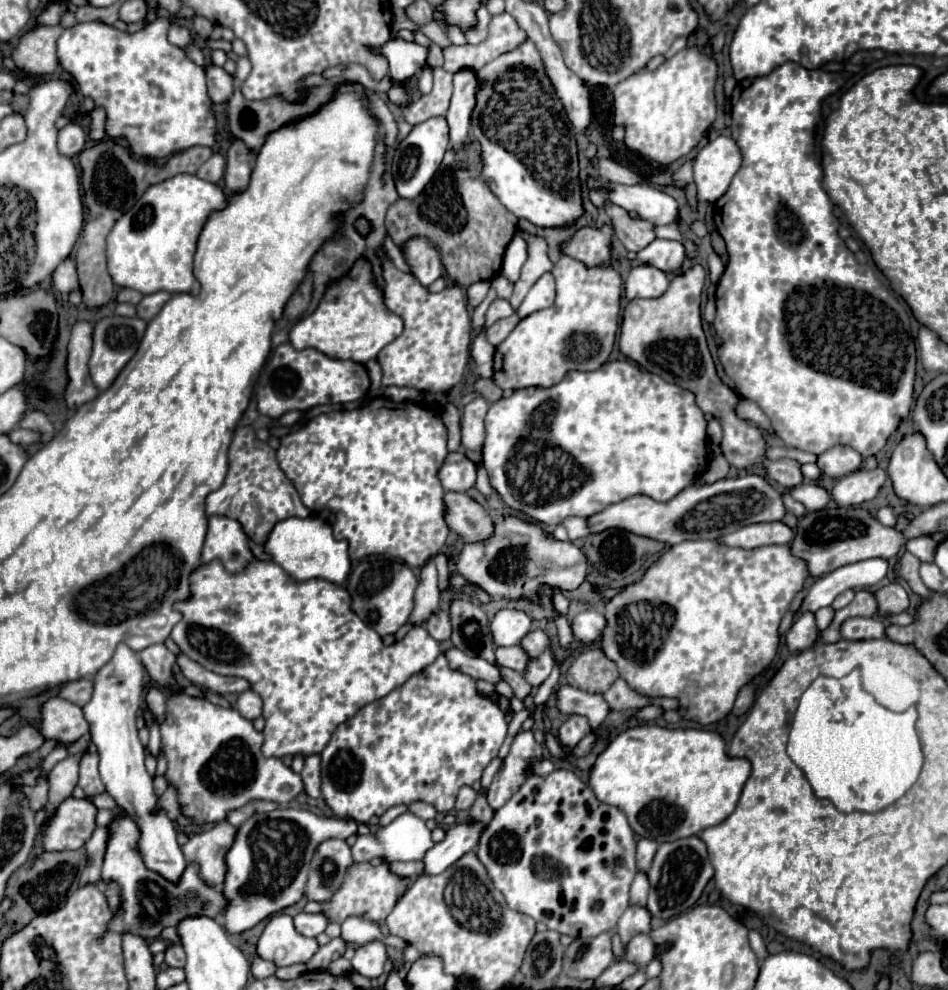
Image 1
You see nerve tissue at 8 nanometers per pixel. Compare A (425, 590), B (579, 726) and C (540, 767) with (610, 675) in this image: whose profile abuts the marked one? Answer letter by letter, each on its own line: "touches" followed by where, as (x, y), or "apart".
A: apart
B: apart
C: apart

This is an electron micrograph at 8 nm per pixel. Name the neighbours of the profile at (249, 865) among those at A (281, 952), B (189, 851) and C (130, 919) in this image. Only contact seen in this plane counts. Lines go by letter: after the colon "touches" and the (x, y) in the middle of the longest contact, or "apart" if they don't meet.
A: touches (277, 912)
B: touches (225, 857)
C: touches (227, 902)

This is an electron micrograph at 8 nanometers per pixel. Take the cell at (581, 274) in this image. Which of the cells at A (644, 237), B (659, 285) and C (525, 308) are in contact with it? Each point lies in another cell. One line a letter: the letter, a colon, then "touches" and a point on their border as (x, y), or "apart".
A: apart
B: touches (623, 287)
C: touches (553, 299)

